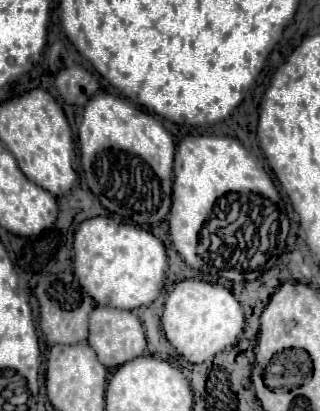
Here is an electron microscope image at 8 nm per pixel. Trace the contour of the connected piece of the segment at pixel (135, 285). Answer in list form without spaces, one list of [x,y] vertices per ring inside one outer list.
[[[110,216],[88,218],[78,226],[78,230],[74,234],[74,274],[76,274],[76,254],[78,254],[78,280],[80,280],[80,286],[100,306],[126,308],[126,310],[148,306],[156,300],[156,296],[160,294],[160,290],[164,286],[164,274],[166,274],[166,268],[168,268],[166,248],[164,248],[160,238],[156,238],[152,232],[142,230],[138,226],[116,222]]]

